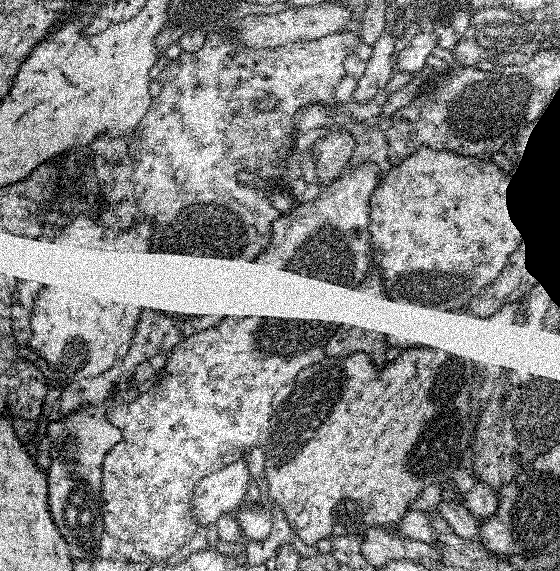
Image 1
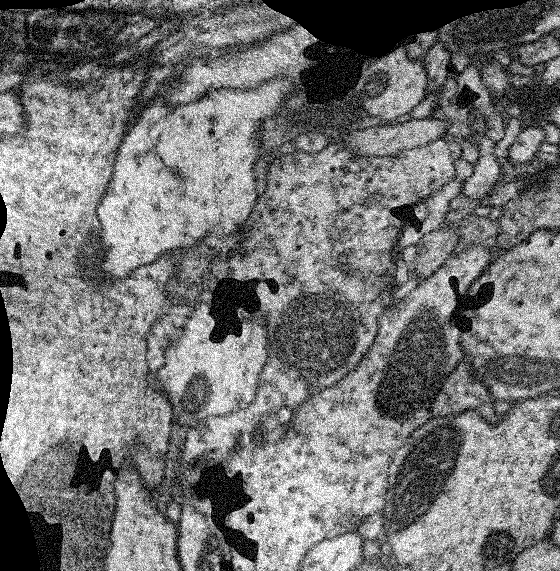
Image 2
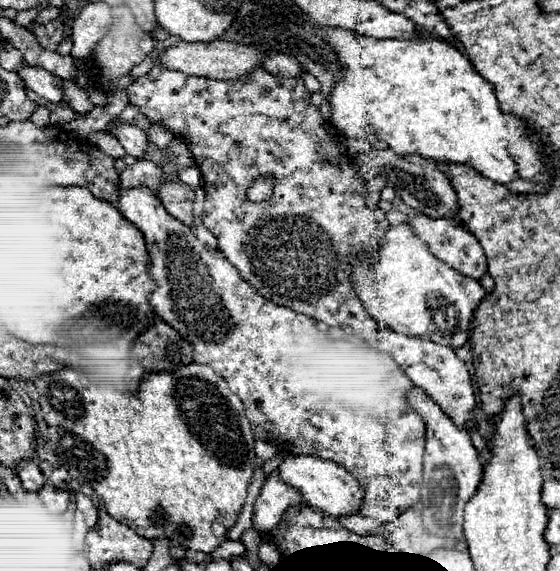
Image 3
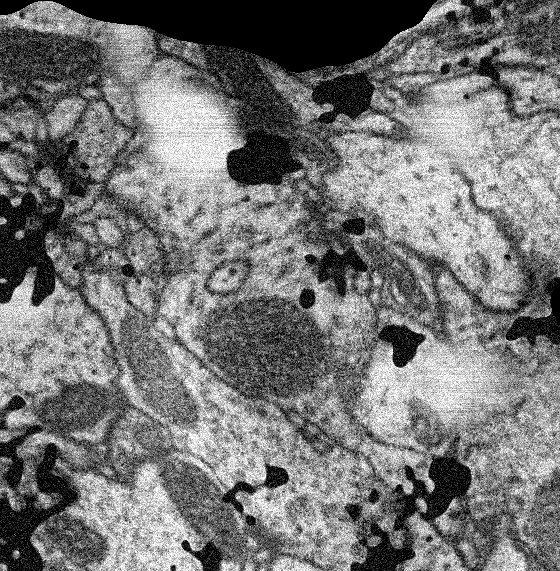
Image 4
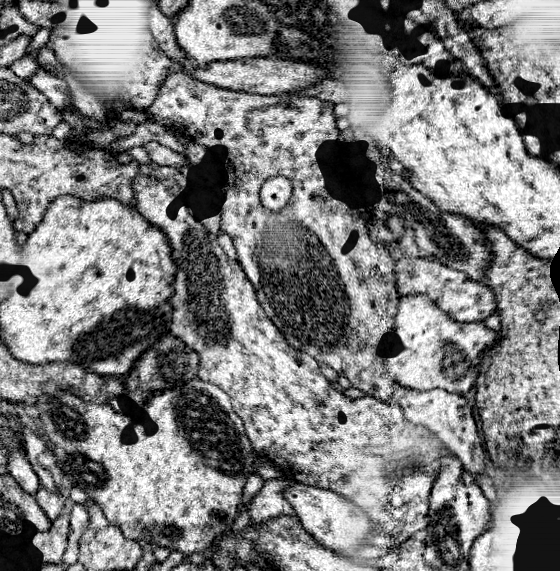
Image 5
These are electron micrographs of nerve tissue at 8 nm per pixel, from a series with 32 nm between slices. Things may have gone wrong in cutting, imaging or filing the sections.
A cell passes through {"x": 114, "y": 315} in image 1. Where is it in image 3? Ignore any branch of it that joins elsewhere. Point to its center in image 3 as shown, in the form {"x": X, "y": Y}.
{"x": 411, "y": 293}

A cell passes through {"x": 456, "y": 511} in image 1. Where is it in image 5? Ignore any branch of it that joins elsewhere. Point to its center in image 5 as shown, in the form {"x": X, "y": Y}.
{"x": 52, "y": 504}

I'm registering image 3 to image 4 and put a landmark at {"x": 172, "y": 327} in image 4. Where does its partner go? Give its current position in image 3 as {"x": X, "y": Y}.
{"x": 216, "y": 240}

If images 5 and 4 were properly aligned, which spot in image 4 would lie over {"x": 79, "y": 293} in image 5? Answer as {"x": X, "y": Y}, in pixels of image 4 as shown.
{"x": 35, "y": 365}

